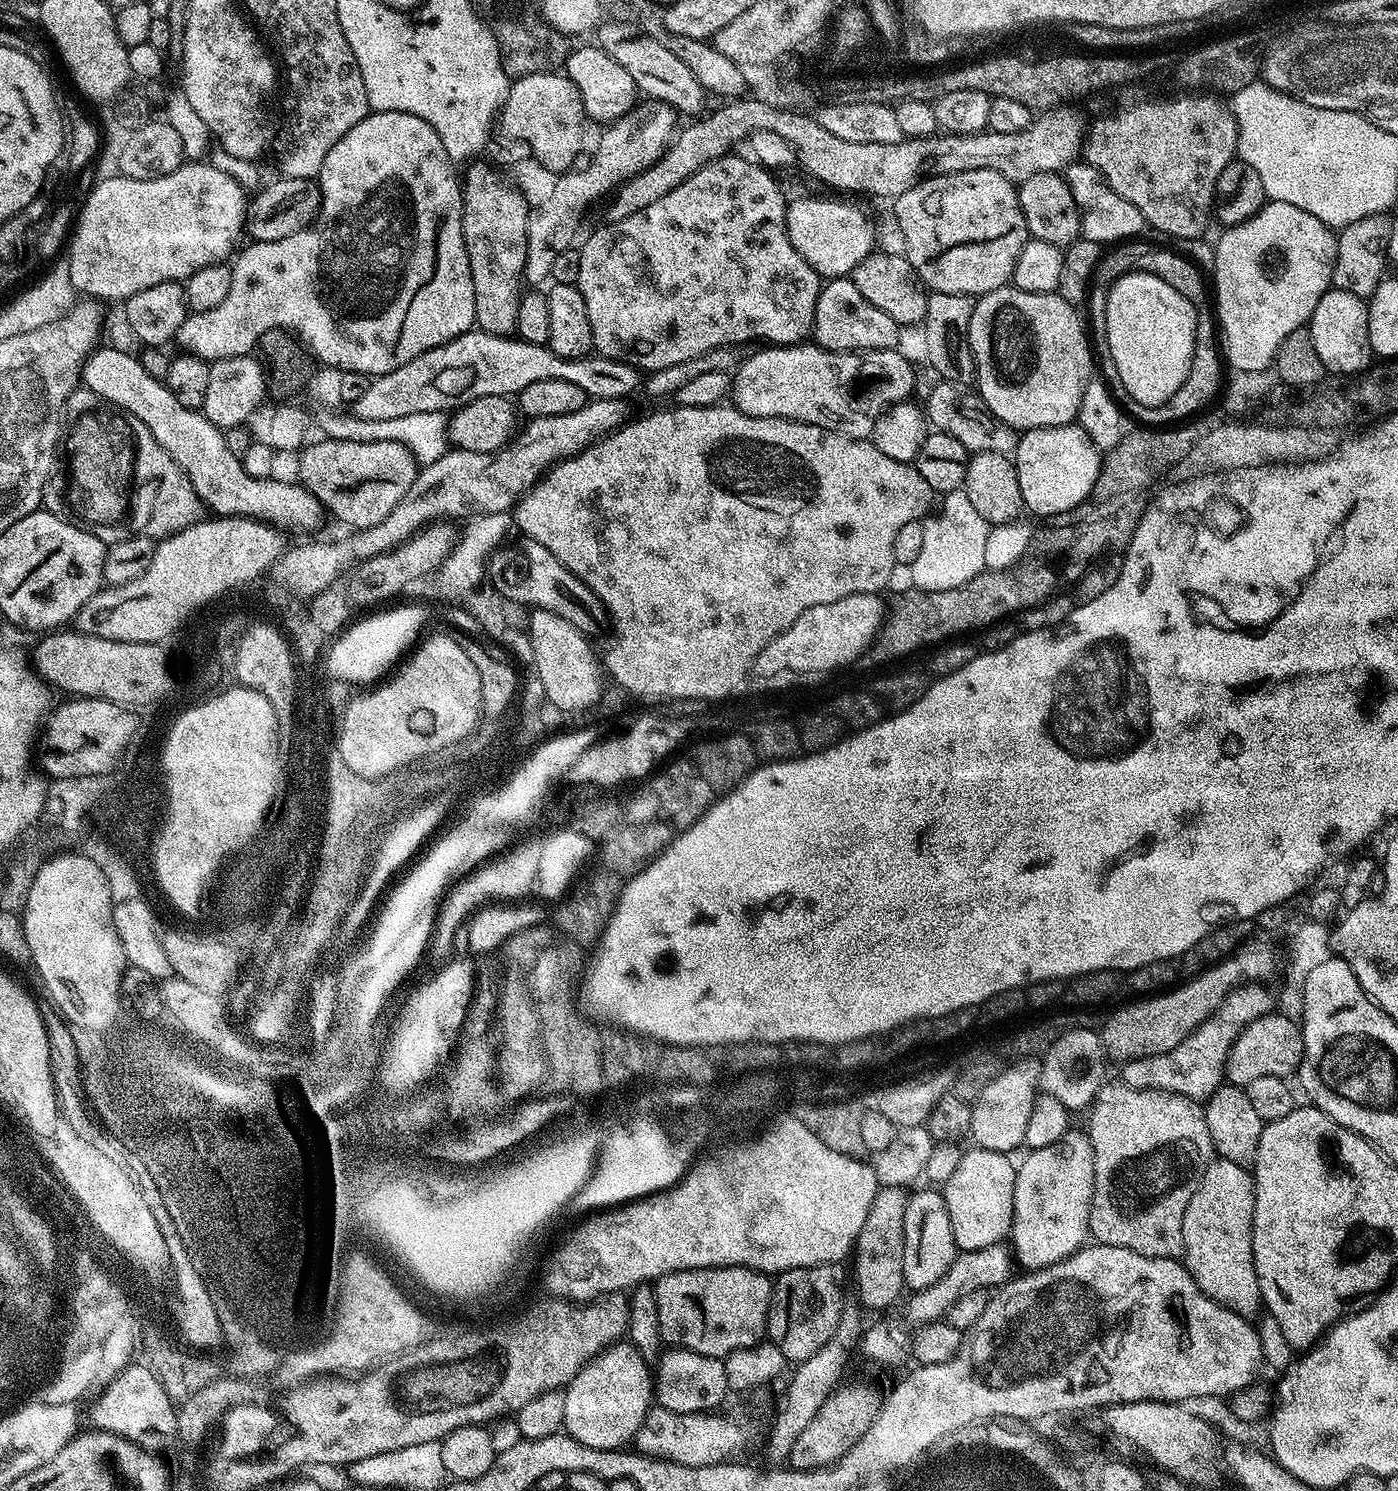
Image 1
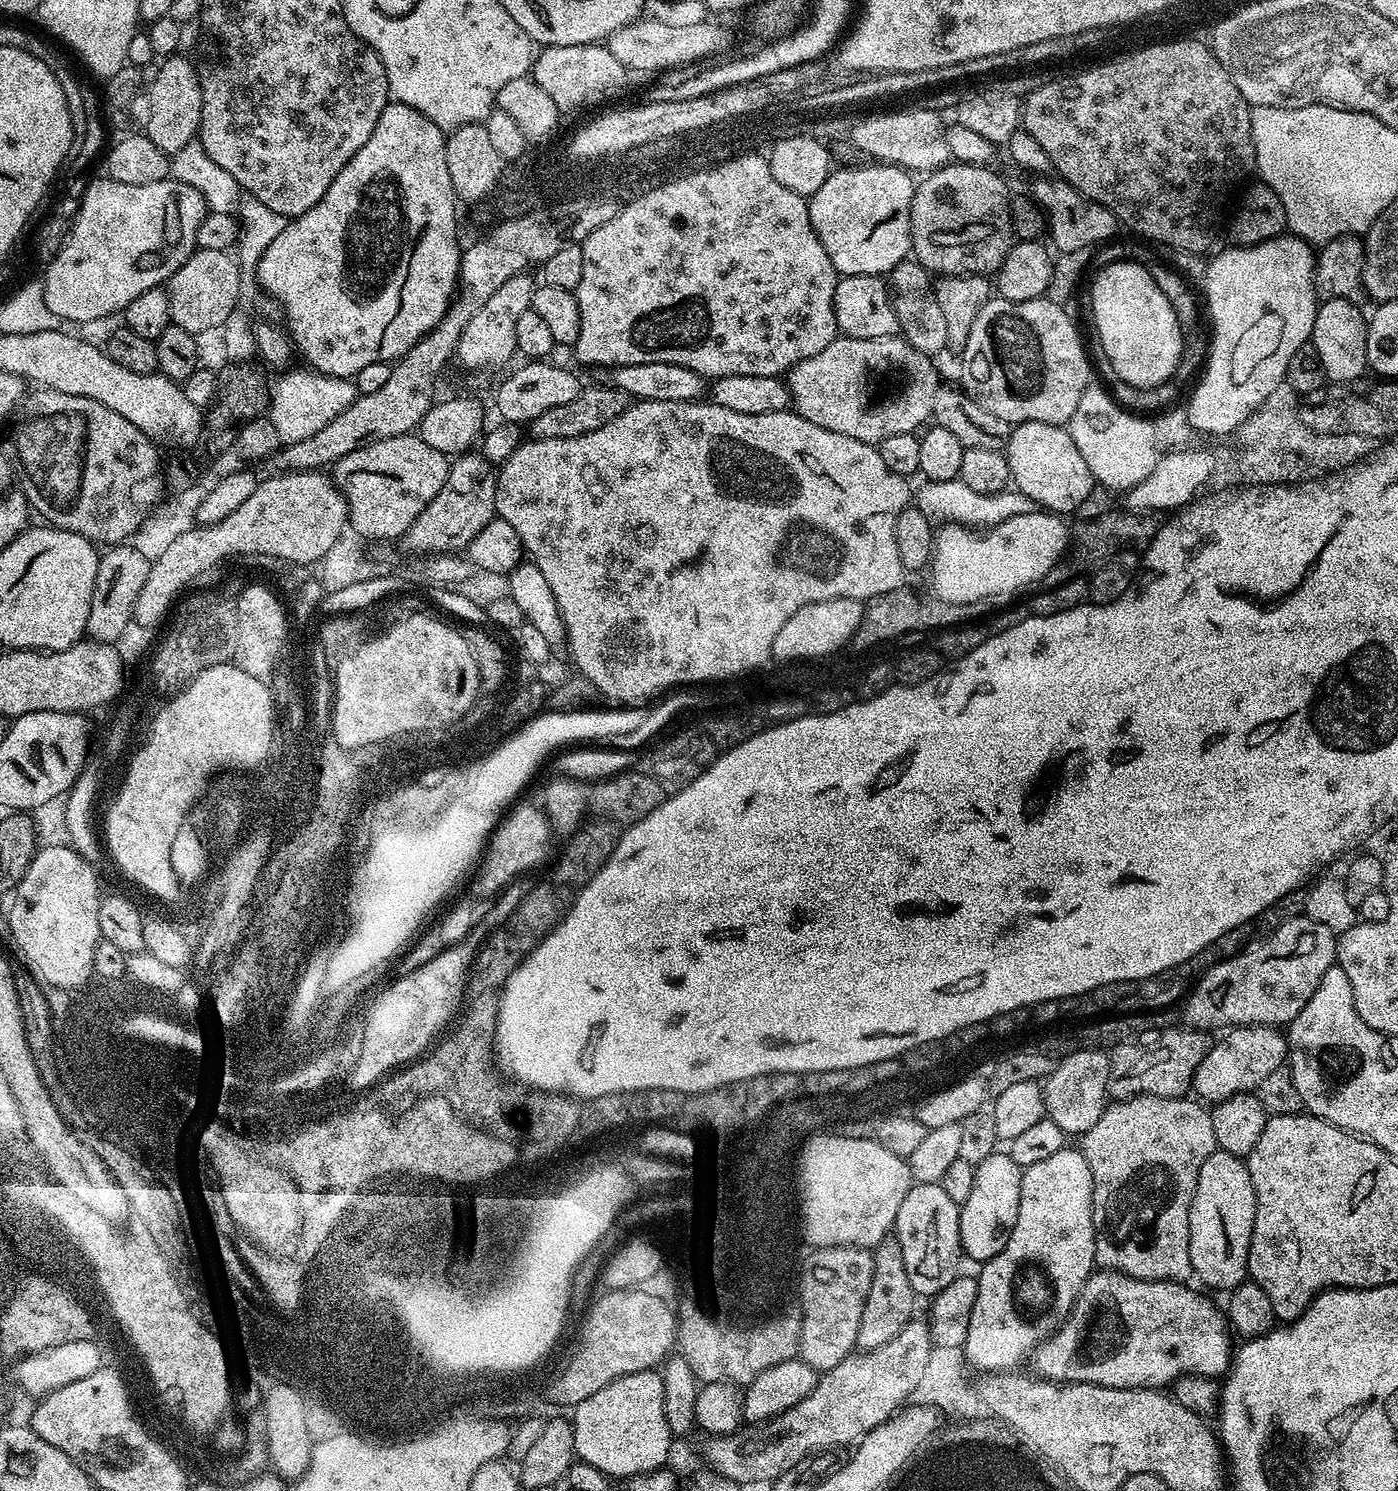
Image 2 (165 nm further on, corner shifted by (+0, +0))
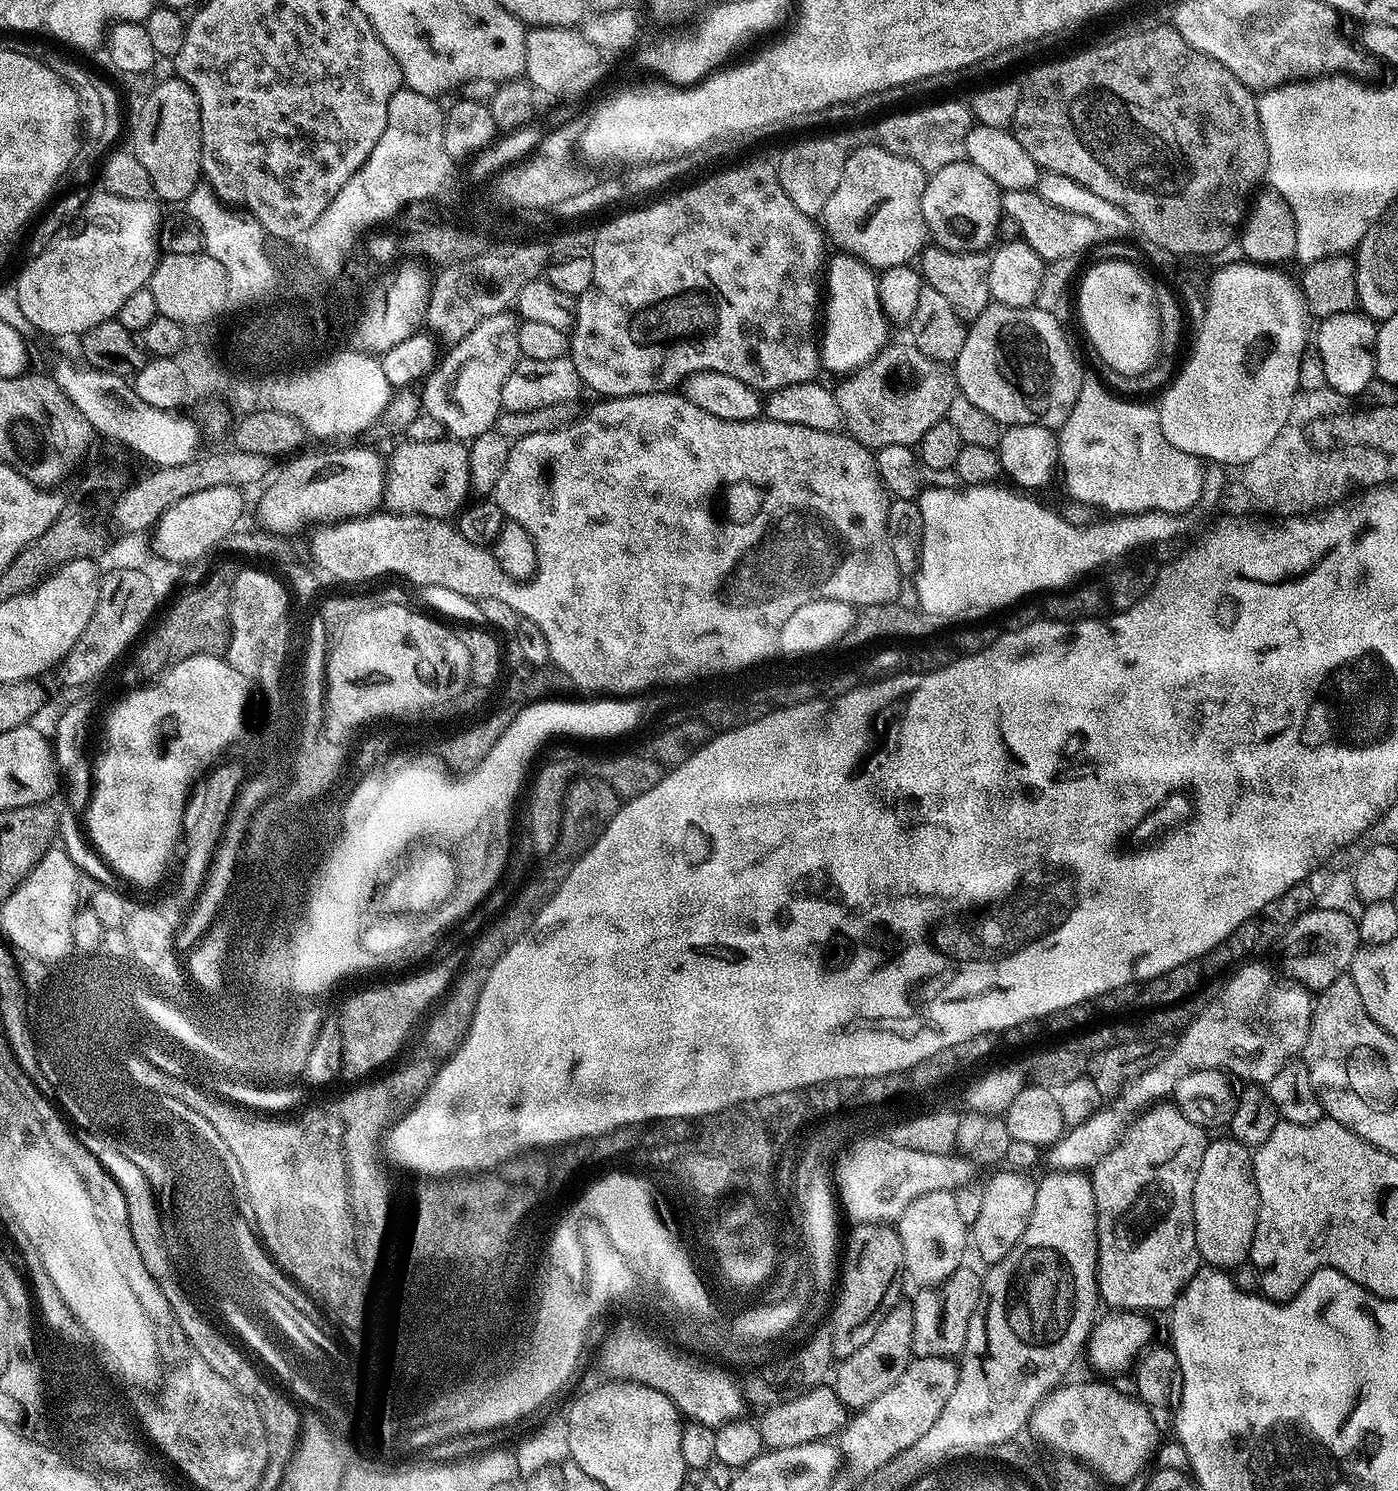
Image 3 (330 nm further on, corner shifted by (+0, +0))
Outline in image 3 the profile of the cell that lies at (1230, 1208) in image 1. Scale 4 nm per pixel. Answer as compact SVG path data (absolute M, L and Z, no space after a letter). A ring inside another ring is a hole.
M1209 1139L1206 1154L1202 1154L1202 1166L1198 1166L1198 1178L1192 1195L1194 1206L1194 1230L1200 1259L1205 1265L1221 1270L1235 1270L1249 1259L1254 1238L1254 1226L1258 1222L1258 1190L1252 1179L1252 1152L1237 1140Z

